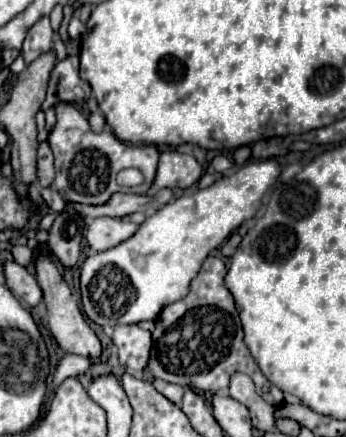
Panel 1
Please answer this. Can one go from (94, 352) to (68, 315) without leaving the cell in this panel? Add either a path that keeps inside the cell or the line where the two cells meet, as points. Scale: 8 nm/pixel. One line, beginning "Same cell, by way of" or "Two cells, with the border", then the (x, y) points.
Same cell, by way of (85, 331)

